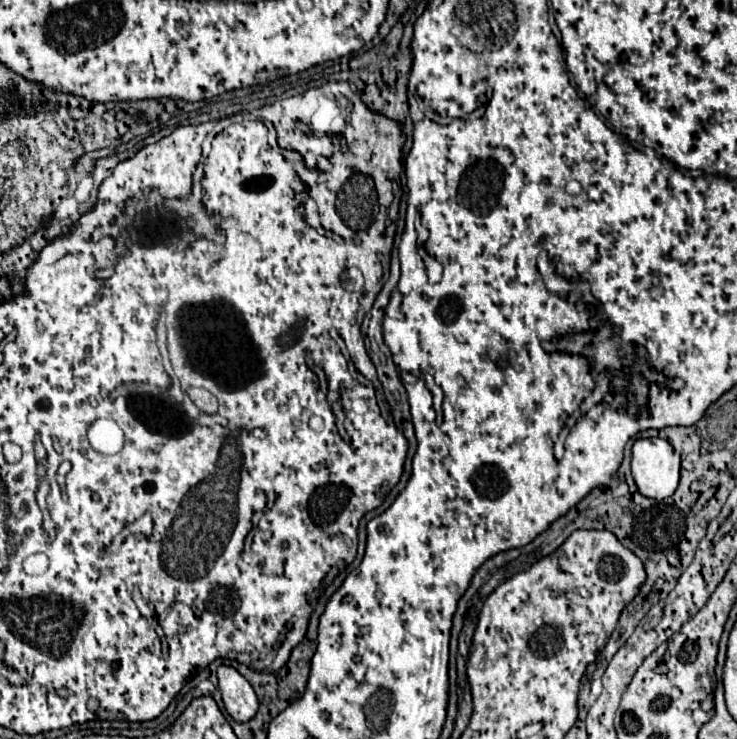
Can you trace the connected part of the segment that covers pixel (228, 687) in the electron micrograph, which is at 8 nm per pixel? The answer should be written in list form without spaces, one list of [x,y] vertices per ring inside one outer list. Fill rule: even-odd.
[[[221,665],[217,669],[217,677],[219,677],[219,689],[223,695],[227,713],[239,723],[253,719],[253,715],[257,713],[259,701],[251,683],[237,669],[229,665]]]

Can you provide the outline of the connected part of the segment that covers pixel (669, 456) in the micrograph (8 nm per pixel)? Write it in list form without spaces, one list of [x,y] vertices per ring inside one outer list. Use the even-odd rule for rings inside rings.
[[[637,439],[633,443],[631,473],[641,495],[665,499],[679,485],[679,455],[665,439]]]

